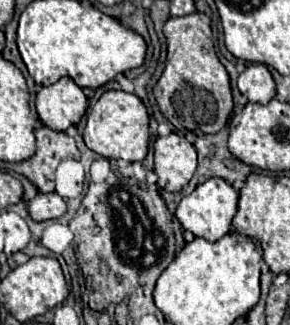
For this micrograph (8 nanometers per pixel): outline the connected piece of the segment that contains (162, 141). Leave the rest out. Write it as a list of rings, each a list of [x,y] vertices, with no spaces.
[[[178,133],[158,137],[154,143],[154,173],[164,191],[180,191],[197,170],[198,157],[192,143]]]

